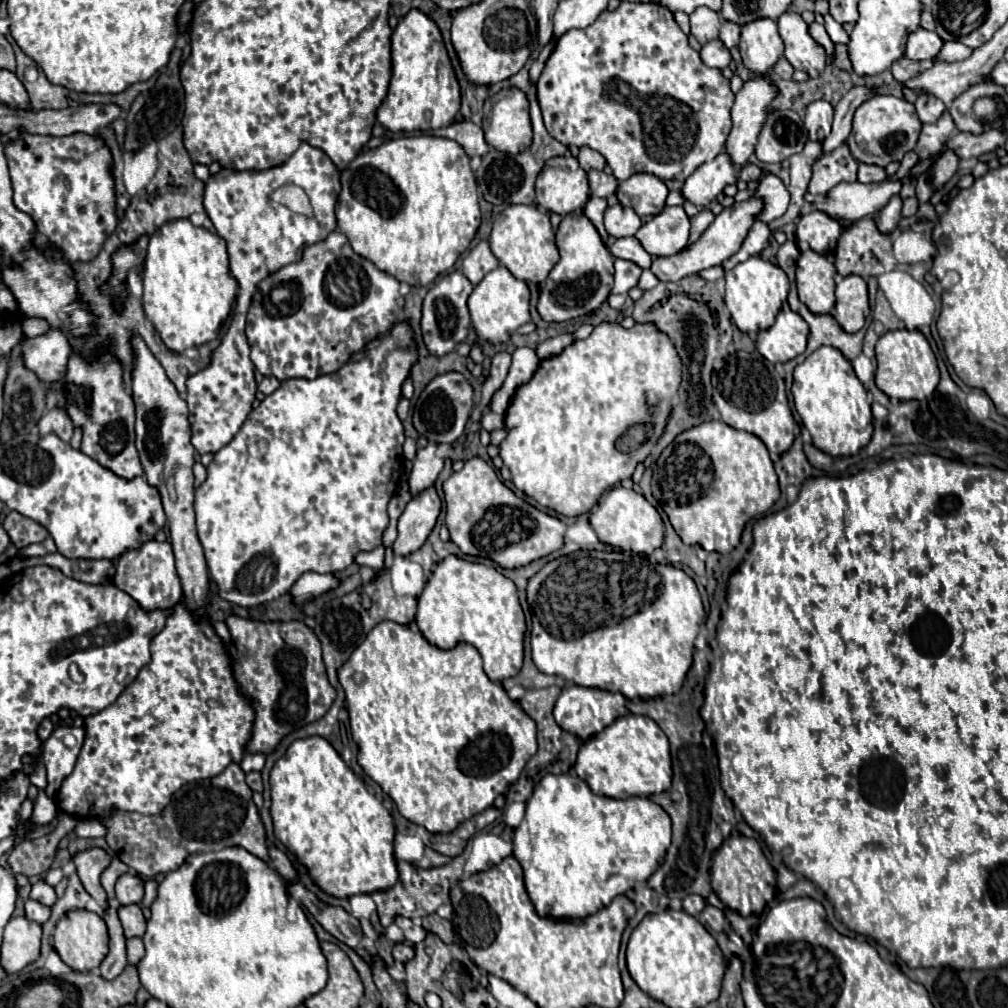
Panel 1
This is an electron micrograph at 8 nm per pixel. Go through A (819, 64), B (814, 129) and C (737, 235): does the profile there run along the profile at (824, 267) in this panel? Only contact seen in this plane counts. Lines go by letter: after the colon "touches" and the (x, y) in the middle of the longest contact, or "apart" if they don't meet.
A: apart
B: apart
C: apart

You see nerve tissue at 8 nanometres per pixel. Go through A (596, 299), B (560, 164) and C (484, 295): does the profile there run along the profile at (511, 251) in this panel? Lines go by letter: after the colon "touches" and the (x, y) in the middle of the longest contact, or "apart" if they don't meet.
A: touches (558, 258)
B: touches (541, 208)
C: touches (512, 273)

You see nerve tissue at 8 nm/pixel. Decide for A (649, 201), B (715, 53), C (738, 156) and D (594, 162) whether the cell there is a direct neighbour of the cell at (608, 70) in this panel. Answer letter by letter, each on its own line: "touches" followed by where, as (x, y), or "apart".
A: touches (642, 172)
B: touches (707, 65)
C: touches (731, 122)
D: touches (596, 151)

